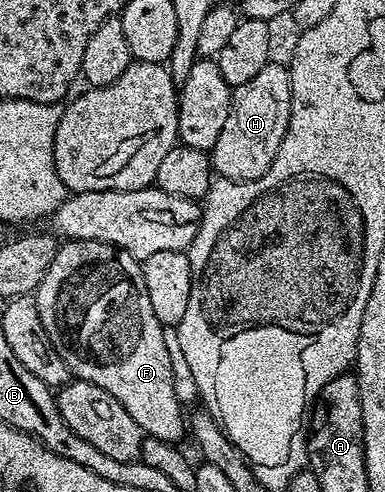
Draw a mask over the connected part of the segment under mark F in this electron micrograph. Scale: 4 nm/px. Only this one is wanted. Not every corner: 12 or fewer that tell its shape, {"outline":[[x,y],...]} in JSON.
{"outline":[[66,241],[37,285],[45,334],[142,435],[187,418],[138,259]]}

